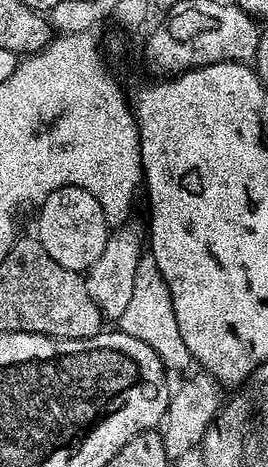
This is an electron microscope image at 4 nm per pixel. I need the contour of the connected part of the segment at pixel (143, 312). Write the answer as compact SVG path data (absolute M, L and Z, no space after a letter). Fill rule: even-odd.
M144 253L137 265L137 277L133 277L133 297L125 308L125 313L117 321L118 330L124 331L129 337L137 337L137 341L145 341L157 357L161 357L168 372L186 372L193 360L189 353L189 345L185 345L181 337L181 329L177 329L177 313L173 313L173 297L165 277L161 277L161 269L157 269L155 258Z

